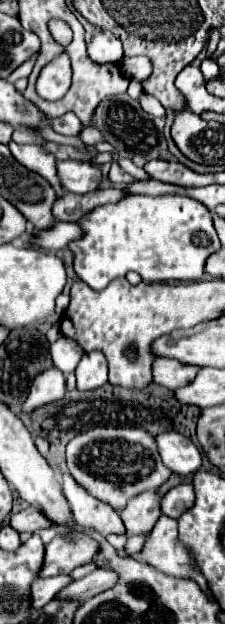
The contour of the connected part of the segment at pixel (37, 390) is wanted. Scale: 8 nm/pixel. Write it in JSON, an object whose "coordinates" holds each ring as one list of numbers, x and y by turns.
{"coordinates":[[53,367,53,369,43,371,41,375,35,377,31,391,29,391,29,397,23,403,23,413,29,415,39,407,61,401,63,397,65,397,65,377,59,369]]}

